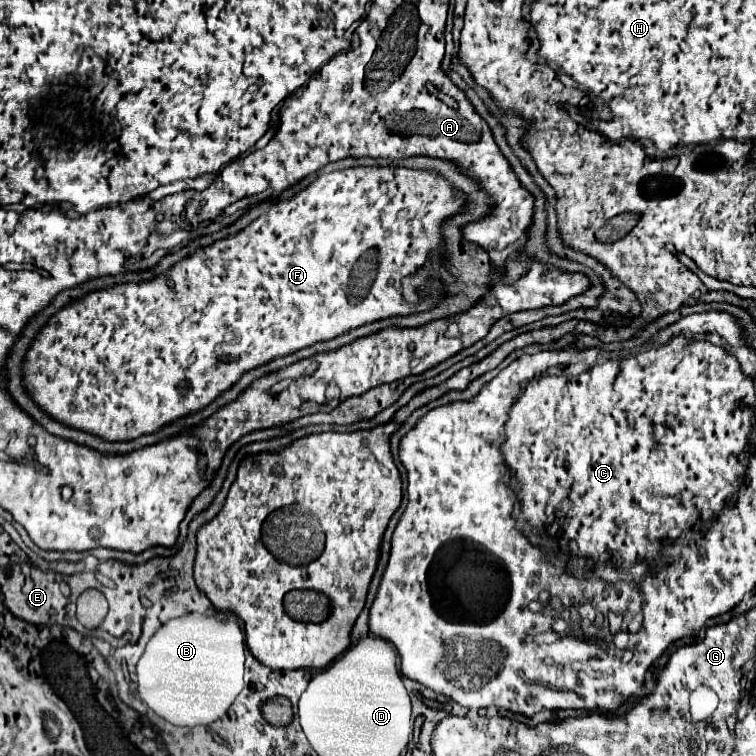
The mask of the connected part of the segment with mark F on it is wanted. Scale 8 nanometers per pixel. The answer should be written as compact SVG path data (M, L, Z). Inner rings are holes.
M350 168L344 172L332 172L319 175L316 182L312 182L304 192L293 196L273 197L256 206L266 206L254 222L238 232L236 236L228 236L212 246L206 246L198 252L194 252L190 258L178 262L172 270L160 274L152 282L142 284L122 284L116 288L106 288L94 294L88 294L80 298L78 302L66 306L60 310L46 328L38 334L34 344L28 350L26 366L24 366L24 384L34 398L34 402L54 416L56 420L76 426L80 430L98 434L106 440L132 440L142 434L156 432L158 428L170 424L172 420L202 410L208 406L220 392L228 390L246 370L256 368L260 364L266 364L278 356L296 352L300 348L312 346L320 340L330 340L338 334L348 332L350 328L388 318L398 314L412 314L420 310L412 310L412 306L404 300L402 294L402 278L408 274L414 274L418 268L424 266L428 252L436 248L440 240L440 224L456 214L462 208L462 200L454 198L452 186L432 174L432 172L420 172L411 168Z

